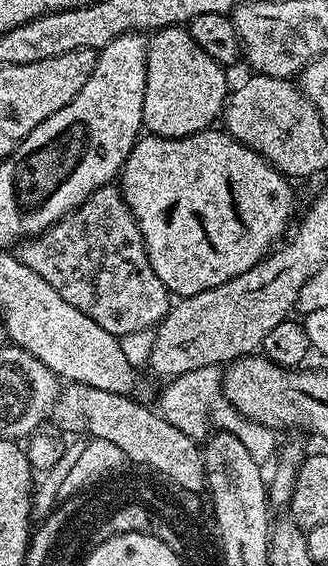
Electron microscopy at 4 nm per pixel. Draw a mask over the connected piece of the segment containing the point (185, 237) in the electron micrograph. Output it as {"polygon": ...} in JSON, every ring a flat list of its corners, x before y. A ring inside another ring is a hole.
{"polygon":[[218,128,187,138,139,137,120,171,122,198,138,221,148,260,171,295,183,298,248,272,283,241,282,233,294,214,294,190,290,186,291,179,264,156]]}

